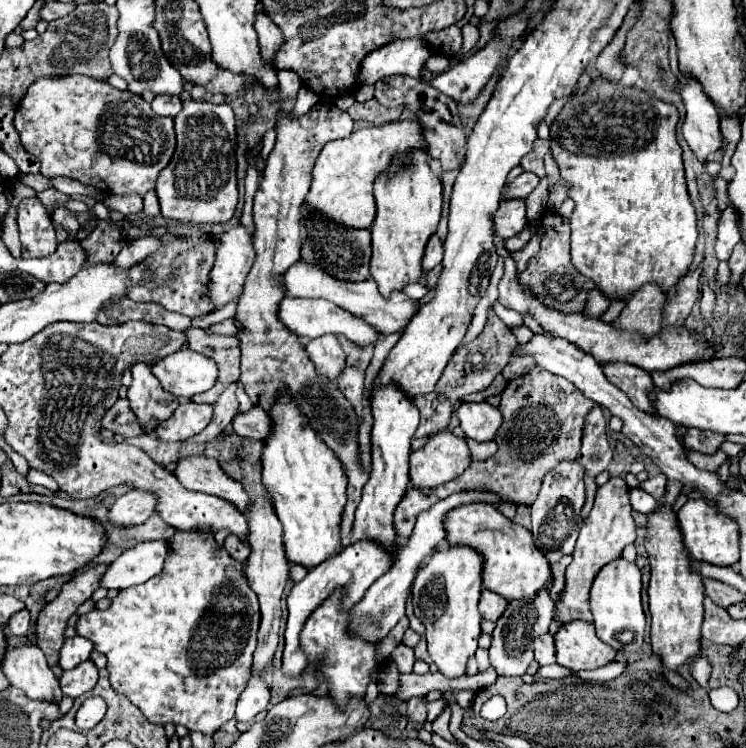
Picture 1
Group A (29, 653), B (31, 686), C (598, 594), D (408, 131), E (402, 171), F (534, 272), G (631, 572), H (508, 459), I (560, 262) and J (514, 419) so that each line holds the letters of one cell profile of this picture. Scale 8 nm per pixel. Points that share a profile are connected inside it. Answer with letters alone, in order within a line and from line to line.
A B
C G
D
E
F I
H J

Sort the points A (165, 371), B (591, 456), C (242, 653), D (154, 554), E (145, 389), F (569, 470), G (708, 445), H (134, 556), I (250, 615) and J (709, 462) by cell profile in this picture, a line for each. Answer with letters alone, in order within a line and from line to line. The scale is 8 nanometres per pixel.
A
B
C I
D H
E
F
G
J

